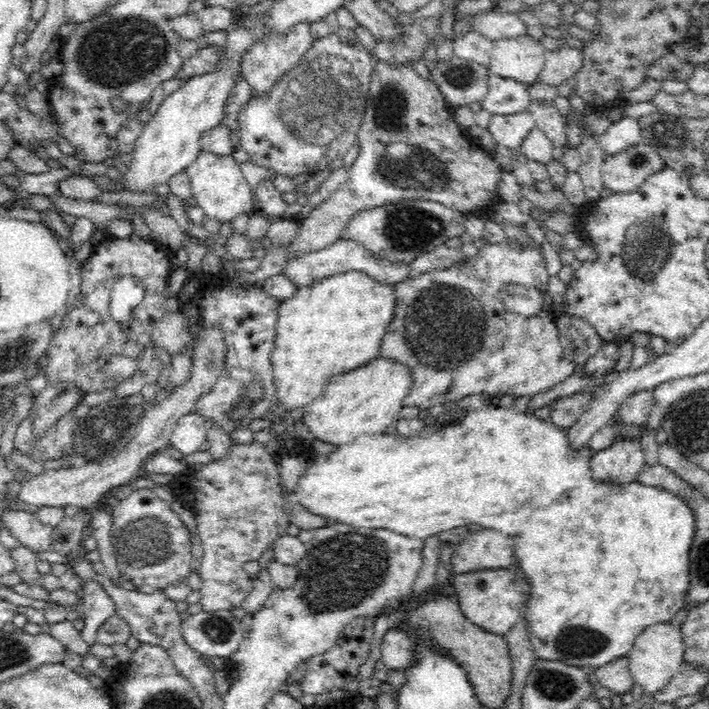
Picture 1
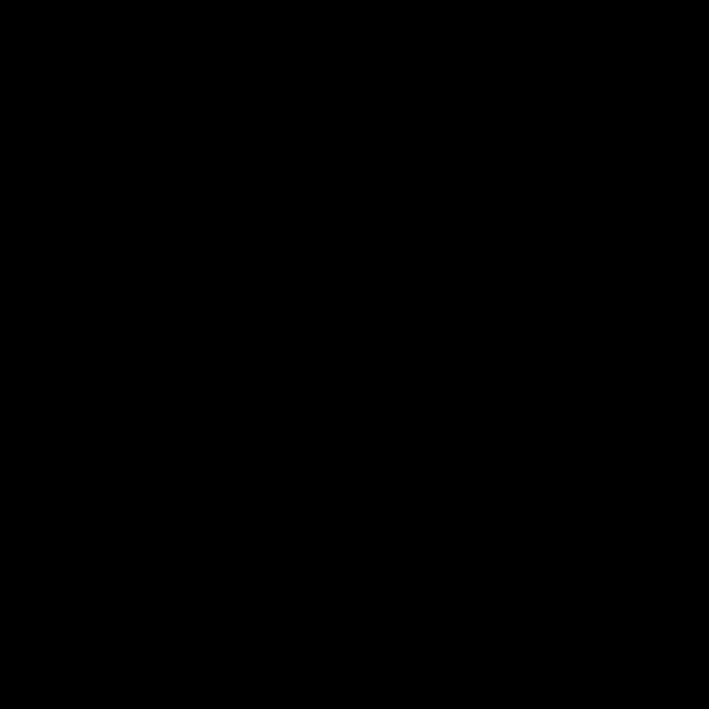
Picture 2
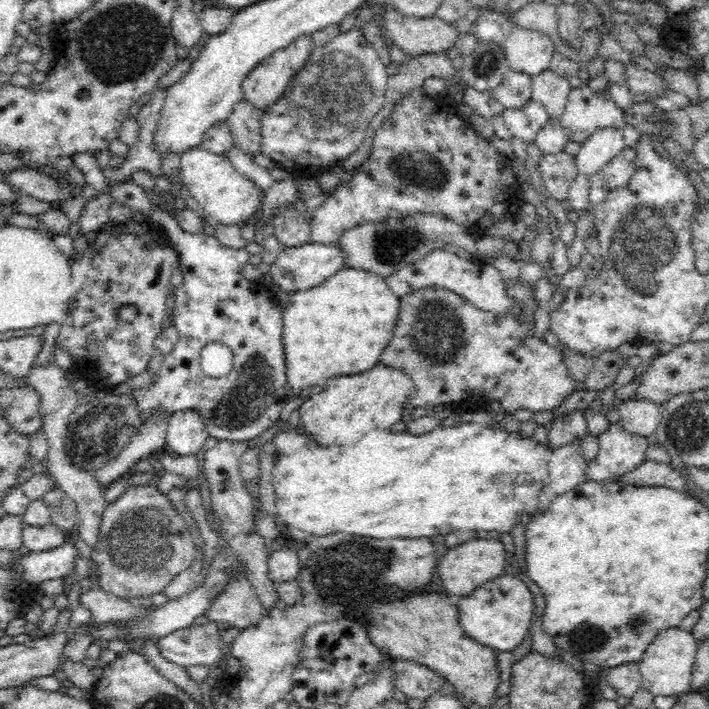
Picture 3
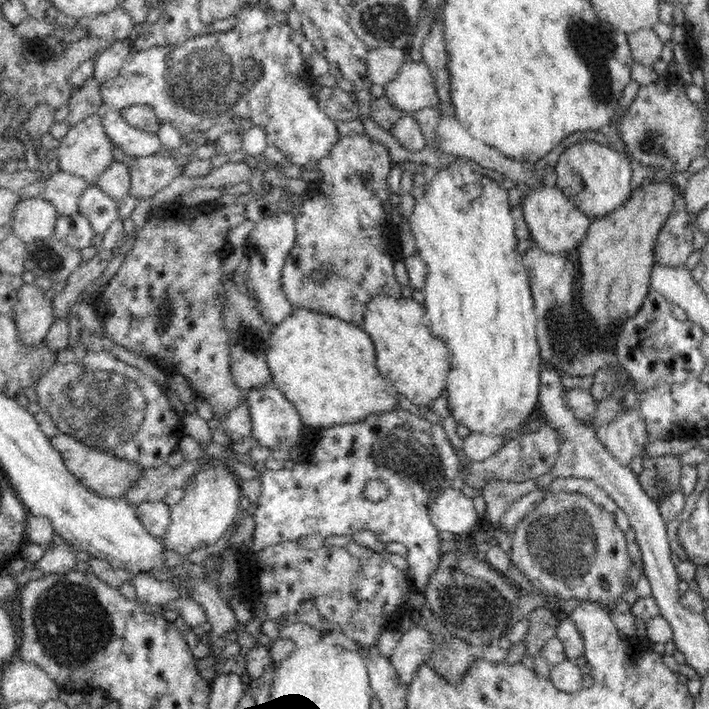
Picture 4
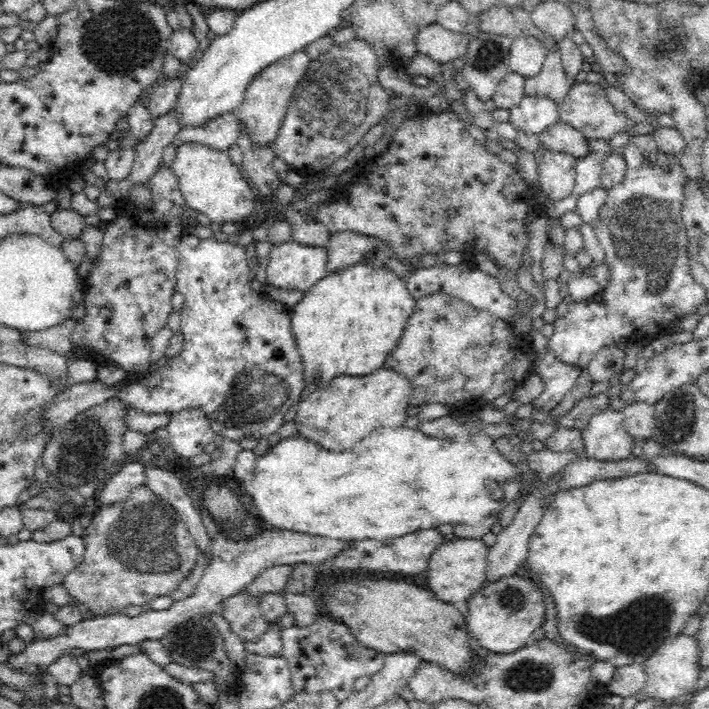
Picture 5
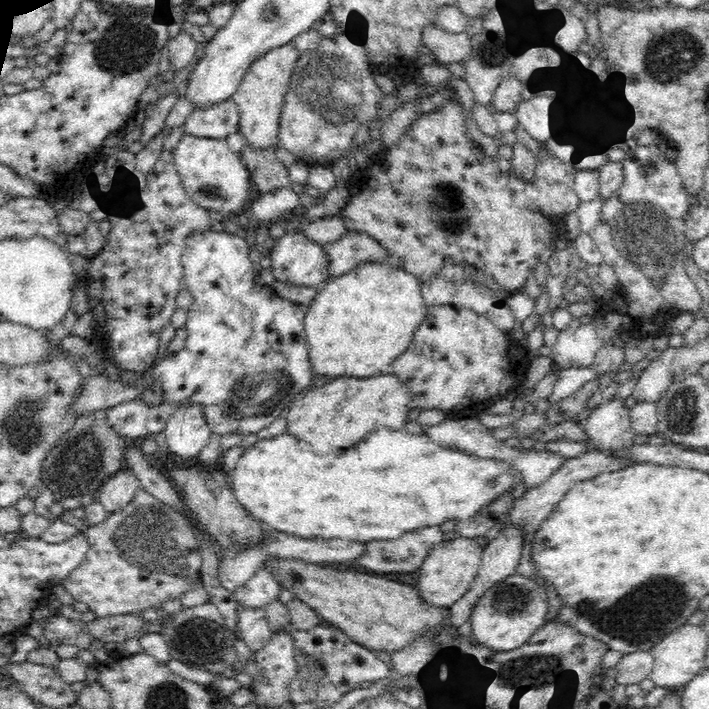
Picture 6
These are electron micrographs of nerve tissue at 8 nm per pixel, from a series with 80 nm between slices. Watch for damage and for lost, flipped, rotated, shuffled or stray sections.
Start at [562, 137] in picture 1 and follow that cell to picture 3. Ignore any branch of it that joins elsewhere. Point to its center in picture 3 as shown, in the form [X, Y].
[550, 90]

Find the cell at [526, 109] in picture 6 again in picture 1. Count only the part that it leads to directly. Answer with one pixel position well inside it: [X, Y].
[508, 130]

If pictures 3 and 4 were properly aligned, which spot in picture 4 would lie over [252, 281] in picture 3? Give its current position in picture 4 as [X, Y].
[294, 465]

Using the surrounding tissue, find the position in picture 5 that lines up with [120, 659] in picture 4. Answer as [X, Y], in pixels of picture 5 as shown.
[80, 86]

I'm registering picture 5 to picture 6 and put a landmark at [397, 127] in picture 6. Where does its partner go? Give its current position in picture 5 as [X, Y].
[397, 132]

